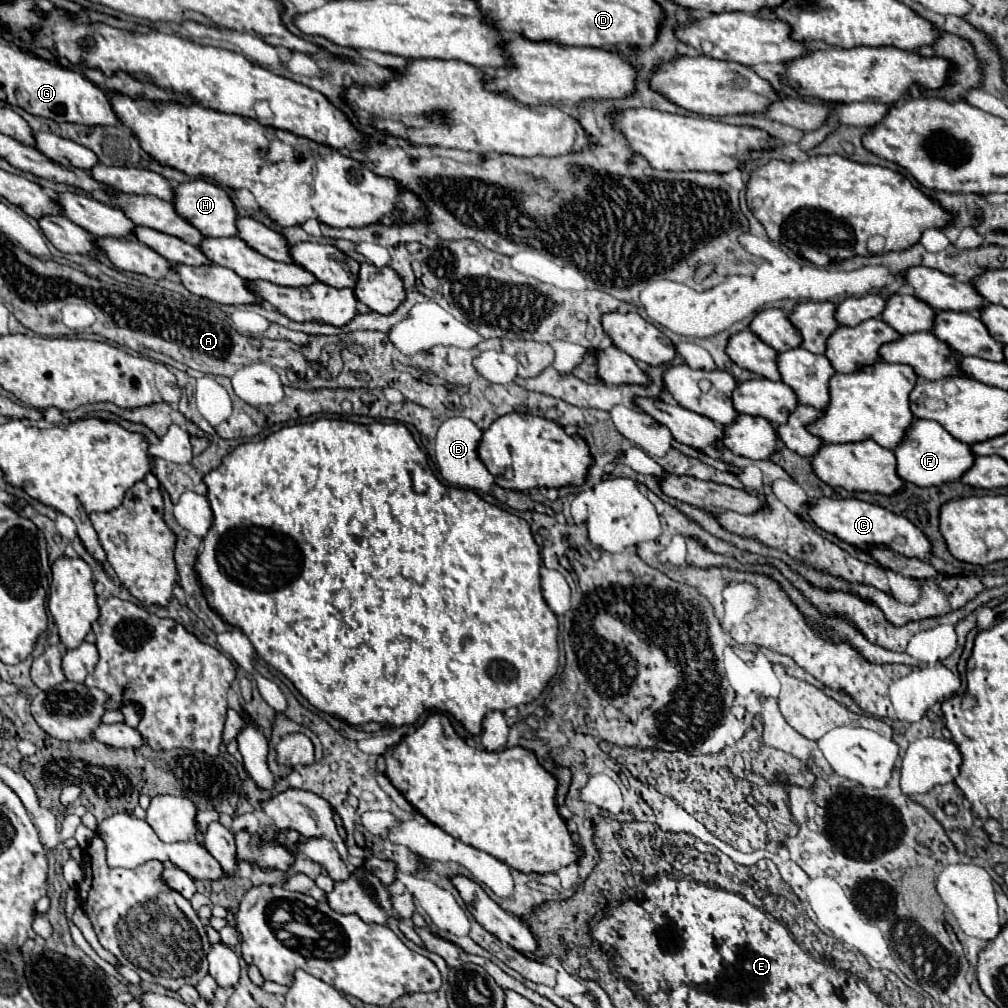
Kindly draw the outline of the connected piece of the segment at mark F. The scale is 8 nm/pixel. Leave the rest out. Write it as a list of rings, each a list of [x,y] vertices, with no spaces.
[[[915,418],[911,428],[907,430],[905,442],[895,448],[897,456],[897,474],[915,486],[939,486],[945,482],[959,480],[963,472],[975,464],[975,456],[971,456],[971,446],[955,440],[939,422]]]

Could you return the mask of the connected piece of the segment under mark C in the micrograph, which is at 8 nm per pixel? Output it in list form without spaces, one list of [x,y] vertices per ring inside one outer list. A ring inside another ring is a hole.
[[[821,498],[817,504],[811,506],[809,514],[819,528],[835,534],[839,540],[845,540],[847,544],[851,544],[855,548],[881,546],[881,548],[899,552],[907,558],[919,558],[925,562],[931,556],[931,542],[927,540],[927,536],[923,536],[923,532],[919,532],[919,528],[915,528],[915,524],[911,524],[905,516],[895,516],[893,512],[889,512],[881,506],[867,504],[867,502],[861,502],[855,498],[851,498],[851,500]]]

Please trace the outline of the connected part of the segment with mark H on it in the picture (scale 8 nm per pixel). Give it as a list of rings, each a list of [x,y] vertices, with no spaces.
[[[203,178],[187,182],[187,184],[179,184],[175,188],[175,208],[181,216],[185,216],[195,228],[199,228],[205,236],[237,236],[237,228],[235,228],[235,220],[237,220],[237,210],[235,204],[231,200],[231,196],[217,184],[207,182]]]

